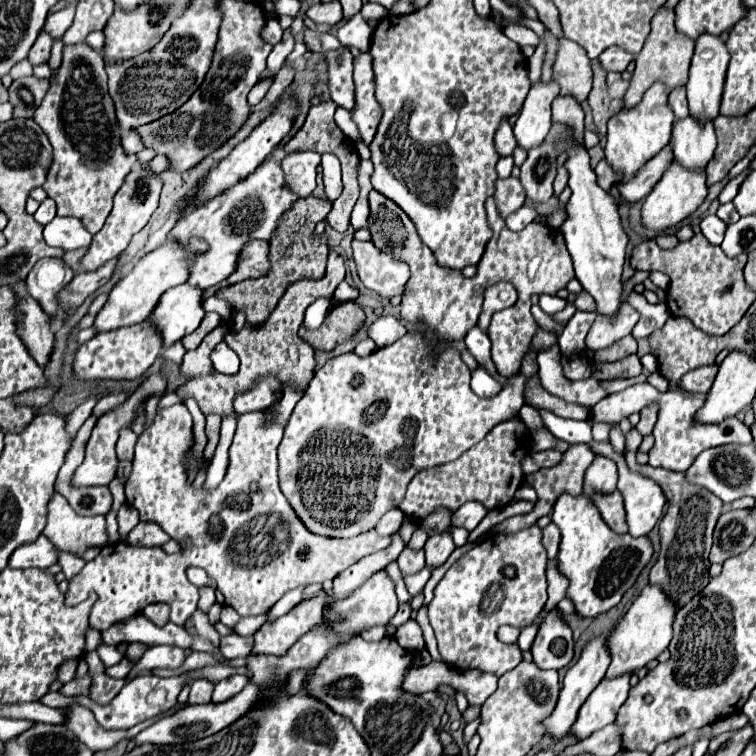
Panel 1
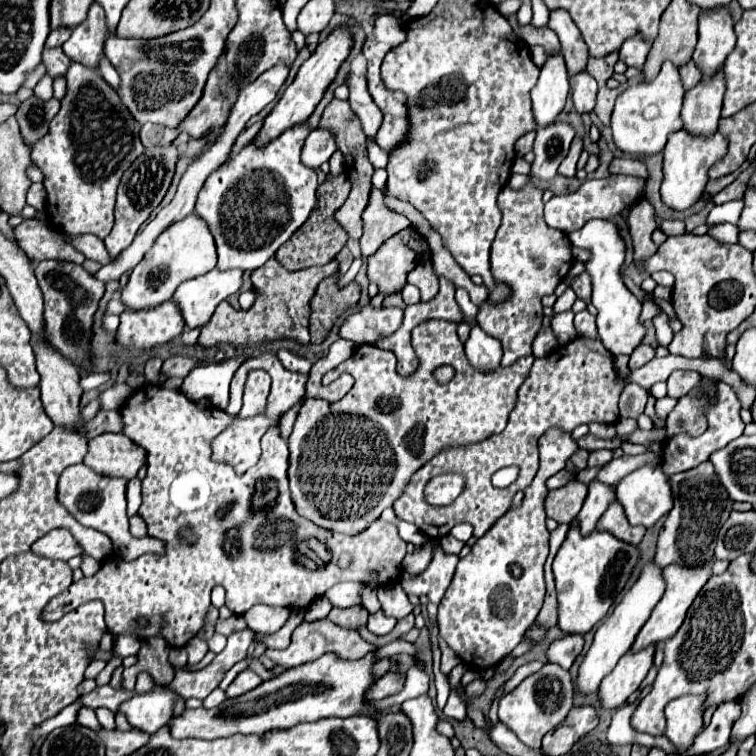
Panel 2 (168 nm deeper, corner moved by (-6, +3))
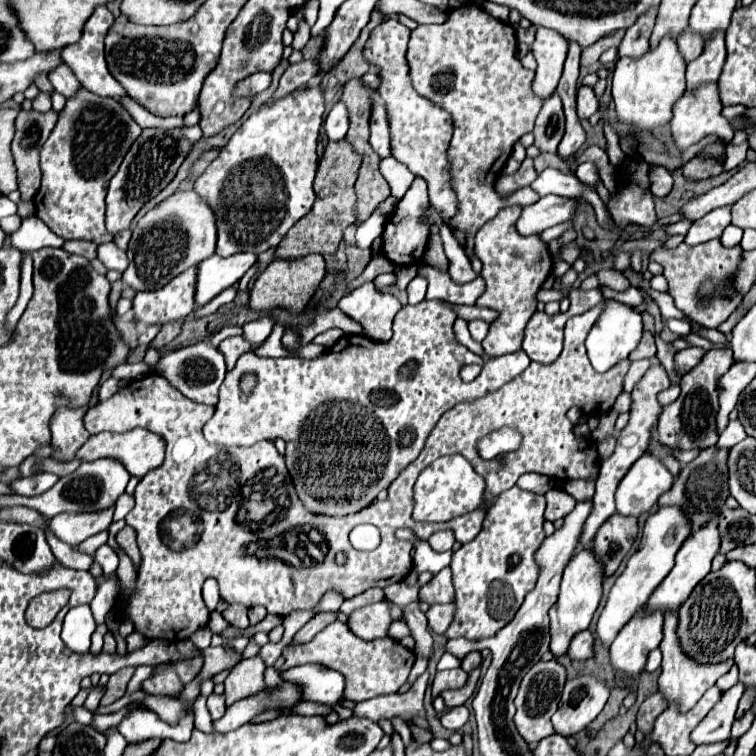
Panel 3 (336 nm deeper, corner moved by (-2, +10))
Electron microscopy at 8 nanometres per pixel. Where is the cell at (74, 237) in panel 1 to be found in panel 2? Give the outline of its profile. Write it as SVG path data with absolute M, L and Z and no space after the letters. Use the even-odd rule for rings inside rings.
M95 235L67 237L67 241L69 241L75 249L79 249L87 259L93 259L93 261L97 261L97 263L101 263L101 265L115 261L115 259L111 259L111 255L107 253L103 241L101 241L99 237L95 237Z

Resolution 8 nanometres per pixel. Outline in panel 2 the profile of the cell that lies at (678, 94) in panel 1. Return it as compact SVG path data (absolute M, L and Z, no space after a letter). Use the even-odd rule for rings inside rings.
M689 61L689 63L681 65L681 67L679 67L679 73L681 73L681 81L683 81L685 91L689 91L691 87L695 87L695 85L699 83L699 79L701 79L699 67L697 67L693 61Z

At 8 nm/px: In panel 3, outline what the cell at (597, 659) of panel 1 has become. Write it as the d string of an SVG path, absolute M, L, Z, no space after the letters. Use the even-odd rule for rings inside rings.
M659 508L657 514L647 518L643 536L641 536L641 544L639 544L637 552L629 558L623 574L615 580L615 584L609 592L607 604L597 620L597 638L601 640L601 644L605 648L611 646L611 642L615 640L619 630L647 604L647 598L651 596L651 592L669 574L669 570L675 564L673 558L675 558L679 546L685 542L687 534L689 534L689 522L679 508Z

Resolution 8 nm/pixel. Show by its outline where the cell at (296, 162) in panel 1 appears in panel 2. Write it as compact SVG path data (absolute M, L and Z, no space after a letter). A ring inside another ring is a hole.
M313 129L303 147L303 163L317 169L321 163L329 161L329 157L337 151L335 137L329 129Z

